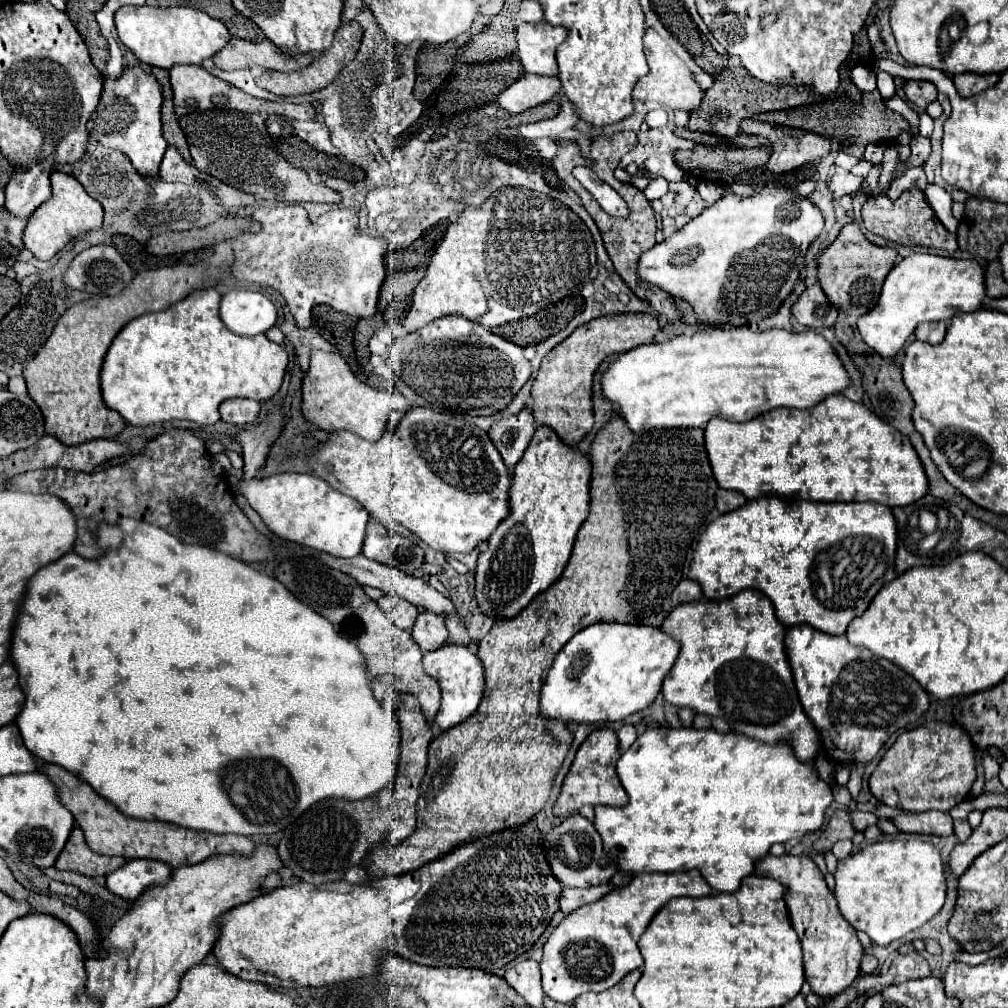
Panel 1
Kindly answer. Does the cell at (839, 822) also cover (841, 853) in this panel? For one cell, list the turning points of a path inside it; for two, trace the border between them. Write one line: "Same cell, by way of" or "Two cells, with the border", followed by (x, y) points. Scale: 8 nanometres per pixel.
Two cells, with the border (831, 849), (837, 840), (852, 840)

